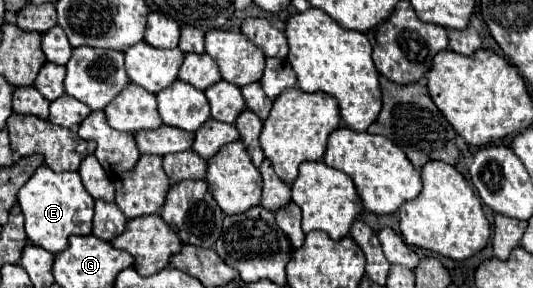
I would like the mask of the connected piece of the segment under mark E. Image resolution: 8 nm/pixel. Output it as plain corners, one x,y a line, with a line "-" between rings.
40,165
18,191
18,205
22,207
28,239
50,253
66,249
70,235
90,235
92,231
94,199
84,189
76,171
54,173
50,167

